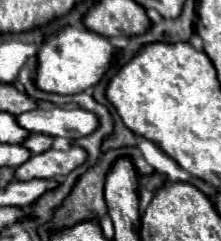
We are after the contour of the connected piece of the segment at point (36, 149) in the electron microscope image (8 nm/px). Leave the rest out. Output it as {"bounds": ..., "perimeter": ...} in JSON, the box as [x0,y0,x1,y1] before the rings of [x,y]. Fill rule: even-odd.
{"bounds":[22,133,52,153],"perimeter":[[[30,133],[26,139],[24,139],[24,143],[22,143],[30,153],[42,153],[42,151],[46,151],[46,149],[50,149],[50,145],[52,145],[52,137],[48,137],[48,135],[42,135],[42,133]]]}

